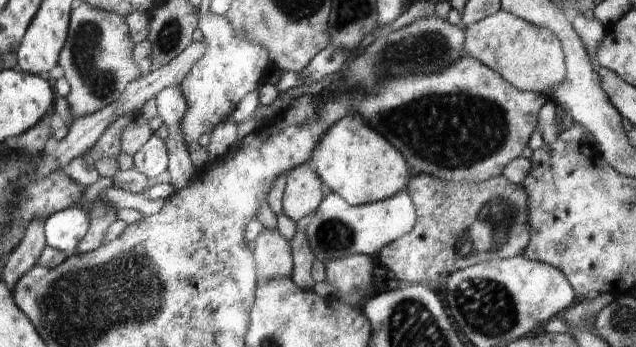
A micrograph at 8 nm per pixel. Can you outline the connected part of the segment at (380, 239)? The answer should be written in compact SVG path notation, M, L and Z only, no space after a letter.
M405 189L387 199L356 206L349 205L338 193L331 192L326 197L322 196L305 231L315 259L327 263L353 254L371 256L378 253L384 245L411 231L415 222L416 209Z

